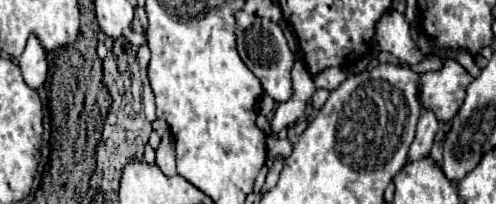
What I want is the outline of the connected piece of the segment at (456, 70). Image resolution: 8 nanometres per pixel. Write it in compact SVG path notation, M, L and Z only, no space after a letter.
M445 60L443 70L425 72L419 80L423 108L433 110L439 120L449 122L457 114L465 98L465 88L471 80L473 76L467 70L453 60Z

